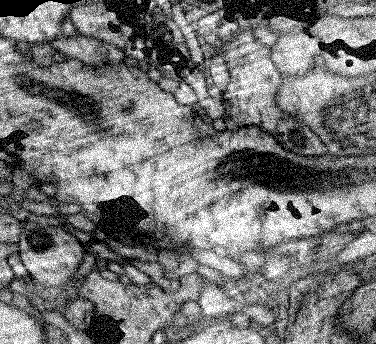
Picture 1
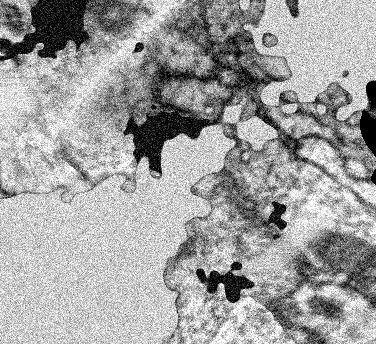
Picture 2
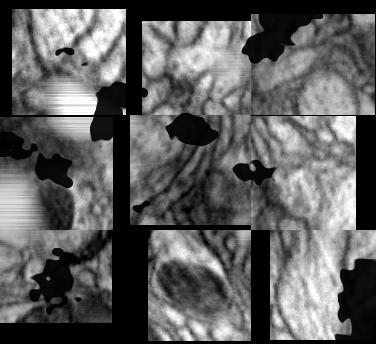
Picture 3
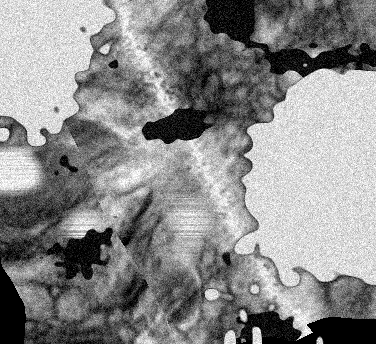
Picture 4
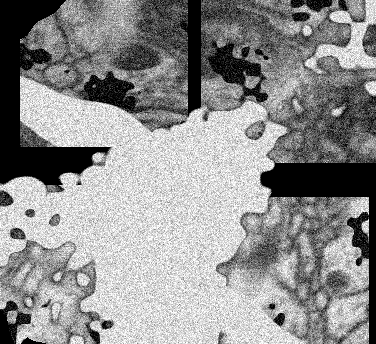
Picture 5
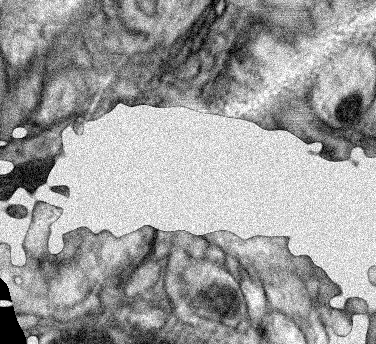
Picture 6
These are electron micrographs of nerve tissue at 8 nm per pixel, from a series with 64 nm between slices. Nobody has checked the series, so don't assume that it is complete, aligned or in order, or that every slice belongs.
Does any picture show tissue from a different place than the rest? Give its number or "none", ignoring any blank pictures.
2

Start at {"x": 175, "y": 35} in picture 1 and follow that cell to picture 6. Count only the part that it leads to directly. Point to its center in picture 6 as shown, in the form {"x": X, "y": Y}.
{"x": 211, "y": 285}

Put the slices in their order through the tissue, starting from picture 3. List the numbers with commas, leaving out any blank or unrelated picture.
3, 5, 4, 6, 1

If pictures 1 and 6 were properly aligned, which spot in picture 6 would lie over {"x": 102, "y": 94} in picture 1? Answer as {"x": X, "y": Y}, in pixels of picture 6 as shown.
{"x": 280, "y": 249}

